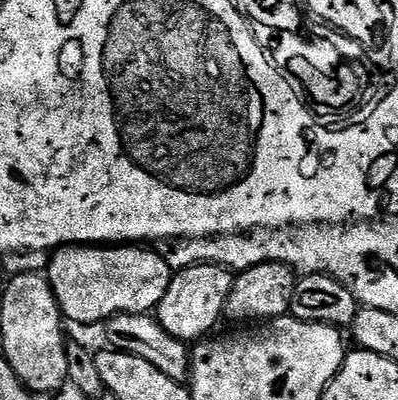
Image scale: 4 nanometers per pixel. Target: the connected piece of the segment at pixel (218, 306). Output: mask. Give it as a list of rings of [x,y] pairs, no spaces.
[[[196,263],[193,267],[181,267],[174,274],[171,285],[157,306],[155,318],[173,337],[186,345],[204,340],[217,322],[222,322],[227,299],[232,293],[234,272],[218,263]]]

